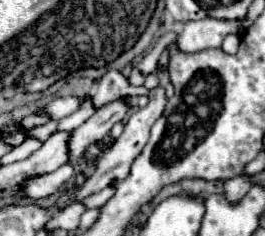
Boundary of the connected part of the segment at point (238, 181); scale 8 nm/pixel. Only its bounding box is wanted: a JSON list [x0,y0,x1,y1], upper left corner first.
[225,175,249,203]

